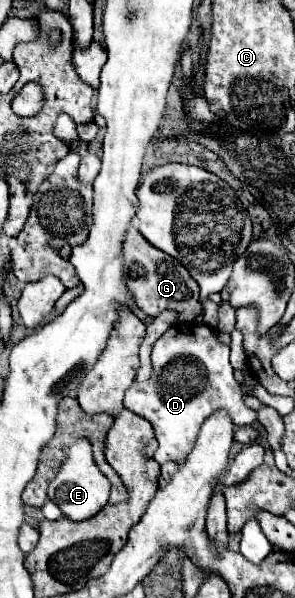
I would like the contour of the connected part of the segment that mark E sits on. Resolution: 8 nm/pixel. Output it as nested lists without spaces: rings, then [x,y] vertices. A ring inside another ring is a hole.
[[[77,439],[69,449],[67,457],[55,475],[55,479],[49,483],[49,499],[61,509],[61,513],[71,519],[71,521],[85,521],[97,515],[109,499],[109,481],[103,473],[99,473],[93,453],[91,453],[91,443],[87,439]]]

